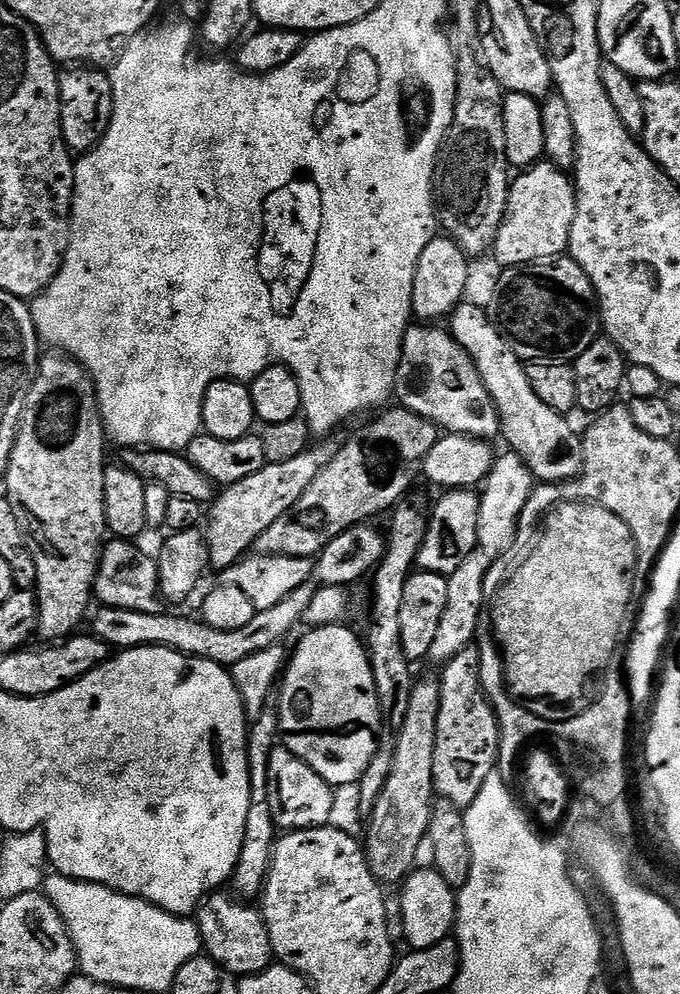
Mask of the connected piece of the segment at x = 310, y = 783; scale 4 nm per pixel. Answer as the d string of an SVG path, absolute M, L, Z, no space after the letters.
M277 746L270 753L270 814L274 818L277 829L299 830L301 828L322 828L329 823L332 807L336 800L332 797L333 785L328 784L306 762L299 760L289 748Z

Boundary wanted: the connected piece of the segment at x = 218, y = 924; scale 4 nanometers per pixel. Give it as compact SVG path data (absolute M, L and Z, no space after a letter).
M213 894L204 903L196 909L194 919L198 930L200 931L203 951L212 961L220 967L225 973L233 972L236 978L245 976L257 976L260 972L265 972L273 967L274 957L272 955L272 943L268 928L264 925L264 917L259 907L254 907L251 903L237 898L235 895L220 896L224 894Z

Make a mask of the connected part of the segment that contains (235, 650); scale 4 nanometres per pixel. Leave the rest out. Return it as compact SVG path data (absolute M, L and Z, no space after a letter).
M311 583L303 584L282 600L278 606L270 610L257 612L249 624L242 630L214 630L214 626L205 624L203 619L191 620L188 616L168 616L169 614L142 614L134 610L118 610L101 607L96 617L93 615L91 635L108 645L112 650L129 648L169 648L184 656L193 656L195 660L218 662L231 666L242 662L242 658L250 658L267 648L277 647L280 639L299 622L308 616L308 608L316 596L317 589Z

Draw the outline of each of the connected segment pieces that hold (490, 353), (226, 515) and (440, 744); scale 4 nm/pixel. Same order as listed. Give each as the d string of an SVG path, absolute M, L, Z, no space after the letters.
M462 302L452 311L450 331L452 337L470 354L486 390L496 407L500 419L500 436L509 444L511 451L519 456L520 461L532 471L533 477L541 485L562 484L575 480L584 468L584 442L572 429L569 417L558 410L550 410L538 394L534 394L534 386L530 386L530 378L526 378L525 361L520 360L506 346L506 342L498 334L492 317L483 307Z
M328 442L317 443L320 444L317 448L316 445L309 447L308 451L298 454L298 458L290 458L290 462L265 463L258 474L227 485L217 495L206 516L207 563L212 568L223 570L235 566L249 555L259 536L266 534L282 514L291 512L298 498L306 494L310 482L332 461L334 448L324 443Z
M463 648L455 658L443 665L440 682L438 734L434 746L434 778L432 786L441 801L452 806L467 806L478 798L482 782L497 767L500 759L500 719L492 701L480 685L480 649Z

